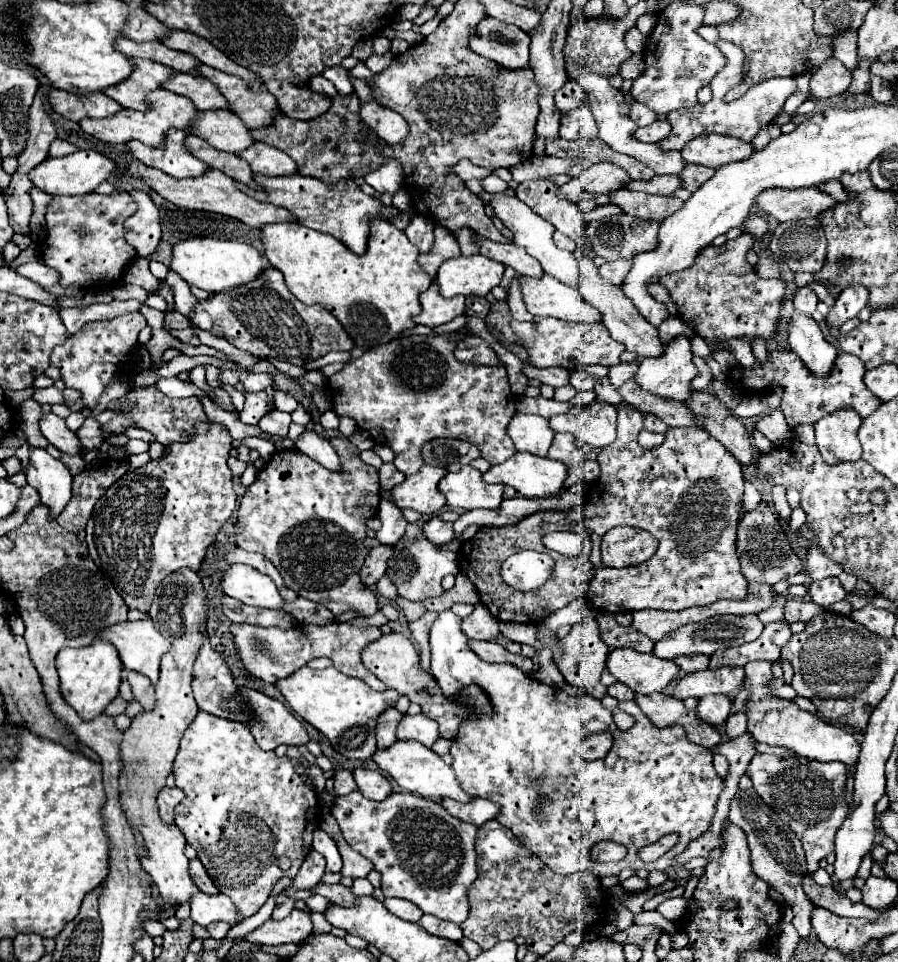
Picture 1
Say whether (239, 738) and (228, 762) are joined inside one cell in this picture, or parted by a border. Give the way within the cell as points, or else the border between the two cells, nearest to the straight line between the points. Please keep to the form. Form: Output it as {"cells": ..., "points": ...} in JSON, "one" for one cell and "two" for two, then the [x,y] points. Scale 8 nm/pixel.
{"cells":"one","points":[[231,748]]}

